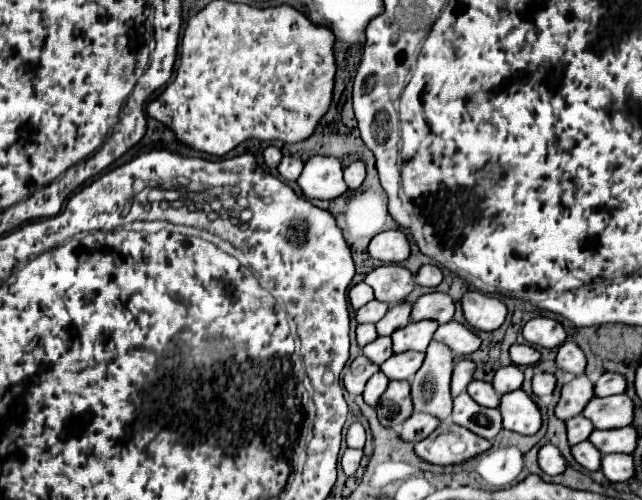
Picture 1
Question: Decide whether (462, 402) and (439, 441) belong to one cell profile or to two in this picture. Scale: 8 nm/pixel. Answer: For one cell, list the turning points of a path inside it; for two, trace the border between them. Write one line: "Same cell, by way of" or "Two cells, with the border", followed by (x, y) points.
Two cells, with the border (450, 420), (459, 425)

